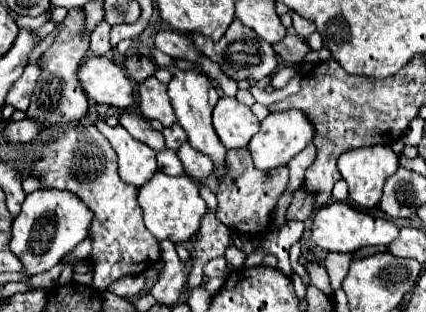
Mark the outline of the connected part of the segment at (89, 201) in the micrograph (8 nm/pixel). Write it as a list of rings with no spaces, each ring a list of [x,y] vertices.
[[[68,126],[52,142],[32,146],[26,150],[26,168],[30,176],[40,180],[40,188],[68,190],[92,210],[90,264],[100,292],[122,276],[146,272],[160,260],[160,244],[142,222],[142,208],[136,202],[138,190],[120,180],[116,152],[94,126]]]

